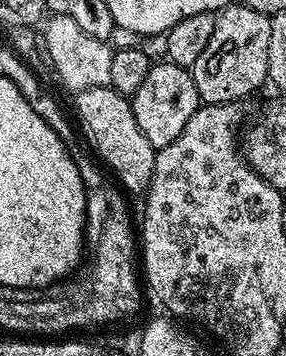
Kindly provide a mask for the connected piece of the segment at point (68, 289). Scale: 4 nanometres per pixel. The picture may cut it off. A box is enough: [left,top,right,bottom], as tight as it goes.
[29,91,144,338]

